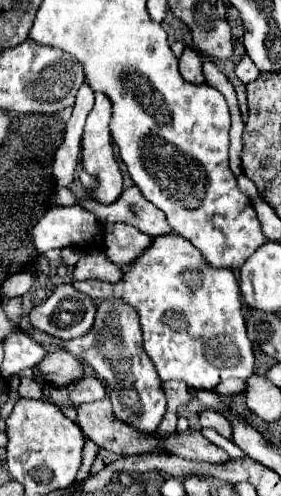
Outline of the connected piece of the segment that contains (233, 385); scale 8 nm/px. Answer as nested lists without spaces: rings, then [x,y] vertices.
[[[226,379],[226,381],[222,381],[220,385],[214,387],[214,393],[224,397],[224,395],[236,395],[242,389],[244,389],[244,381],[242,379]]]

